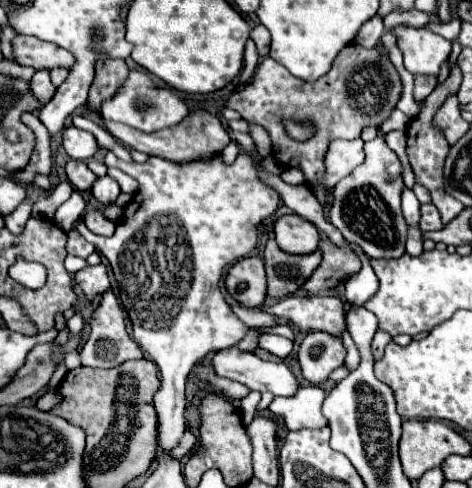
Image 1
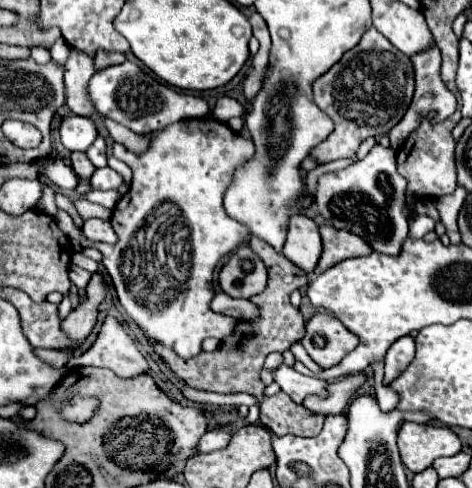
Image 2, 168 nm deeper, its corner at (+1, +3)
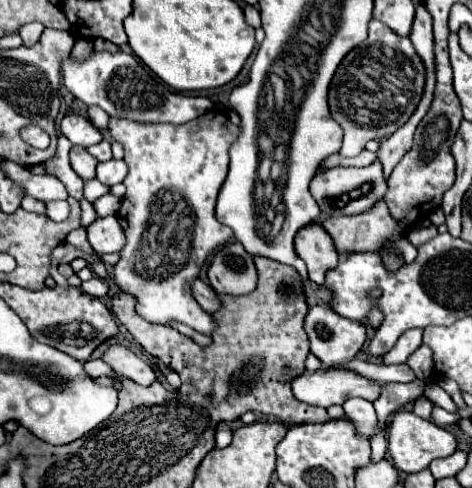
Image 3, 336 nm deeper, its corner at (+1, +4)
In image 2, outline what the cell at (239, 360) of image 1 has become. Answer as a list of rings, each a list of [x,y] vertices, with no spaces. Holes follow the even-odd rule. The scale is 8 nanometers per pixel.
[[[280,365],[278,369],[272,371],[272,375],[274,375],[274,381],[280,385],[280,389],[284,393],[288,393],[296,403],[302,403],[304,397],[310,393],[324,395],[324,391],[326,391],[326,381],[300,375],[298,371],[294,371],[288,365]]]

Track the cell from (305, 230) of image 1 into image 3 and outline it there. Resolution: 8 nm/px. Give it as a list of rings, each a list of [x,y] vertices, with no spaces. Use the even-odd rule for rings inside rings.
[[[310,224],[296,234],[296,252],[306,262],[310,280],[318,286],[324,284],[326,272],[338,266],[334,242],[320,224]]]

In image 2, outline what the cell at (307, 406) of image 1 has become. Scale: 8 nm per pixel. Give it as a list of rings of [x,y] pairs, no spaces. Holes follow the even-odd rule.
[[[350,375],[350,379],[342,379],[336,383],[328,383],[326,395],[308,395],[302,405],[306,405],[308,411],[320,413],[320,415],[340,415],[346,411],[346,405],[354,391],[366,381],[364,375]]]

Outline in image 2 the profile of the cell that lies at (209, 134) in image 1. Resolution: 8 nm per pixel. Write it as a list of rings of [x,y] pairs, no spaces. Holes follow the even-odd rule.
[[[72,51],[70,59],[64,67],[64,85],[66,85],[66,105],[72,109],[72,113],[82,117],[92,117],[96,111],[94,103],[88,97],[88,81],[94,75],[94,61],[92,57]]]

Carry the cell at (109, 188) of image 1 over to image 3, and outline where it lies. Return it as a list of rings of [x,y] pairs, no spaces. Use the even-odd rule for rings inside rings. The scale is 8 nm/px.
[[[108,160],[108,162],[102,162],[98,164],[98,180],[112,186],[112,184],[118,184],[126,178],[128,174],[128,166],[124,160]]]

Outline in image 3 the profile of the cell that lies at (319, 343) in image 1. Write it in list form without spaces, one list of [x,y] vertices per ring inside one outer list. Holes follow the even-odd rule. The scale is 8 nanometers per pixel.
[[[312,306],[306,316],[304,328],[310,338],[312,354],[316,358],[320,358],[322,364],[326,364],[326,366],[338,366],[338,364],[352,360],[366,342],[366,326],[362,322],[336,314],[330,306]]]

